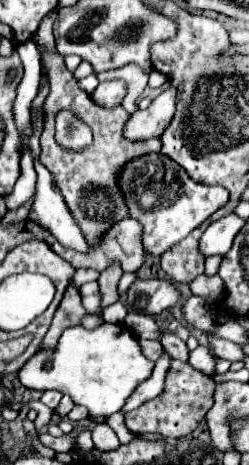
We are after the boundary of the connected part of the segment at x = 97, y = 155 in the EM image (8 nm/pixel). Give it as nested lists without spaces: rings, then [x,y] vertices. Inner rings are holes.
[[[40,44],[38,52],[40,52],[40,62],[42,62],[42,72],[46,72],[48,76],[48,96],[46,96],[46,104],[44,104],[44,132],[40,136],[40,162],[50,170],[56,186],[60,188],[64,202],[68,206],[68,210],[72,212],[76,224],[80,226],[88,246],[96,246],[102,242],[102,236],[118,222],[128,218],[128,206],[124,200],[124,194],[118,186],[118,178],[122,168],[144,154],[150,152],[158,152],[160,150],[160,140],[144,140],[144,142],[128,142],[122,138],[122,126],[128,118],[128,112],[118,106],[114,110],[104,110],[100,106],[96,106],[92,102],[92,98],[78,88],[78,82],[74,80],[72,72],[66,68],[64,58],[58,52],[48,52],[44,50]],[[60,110],[70,110],[72,114],[76,114],[78,118],[82,118],[94,134],[94,140],[90,146],[86,146],[84,150],[76,152],[76,150],[68,150],[62,148],[54,134],[54,118]]]

